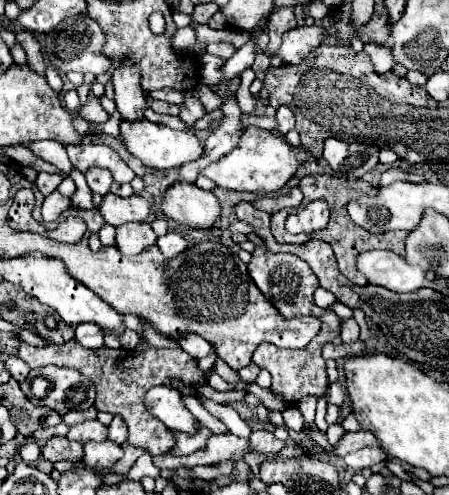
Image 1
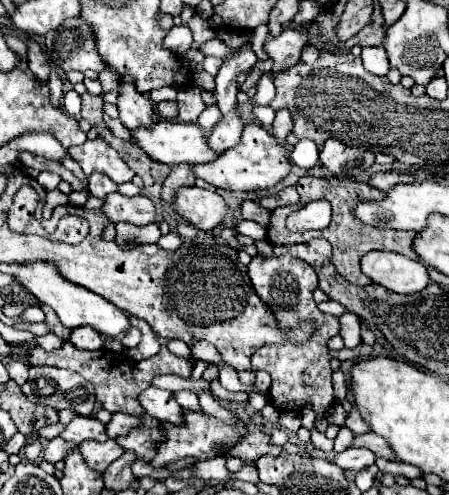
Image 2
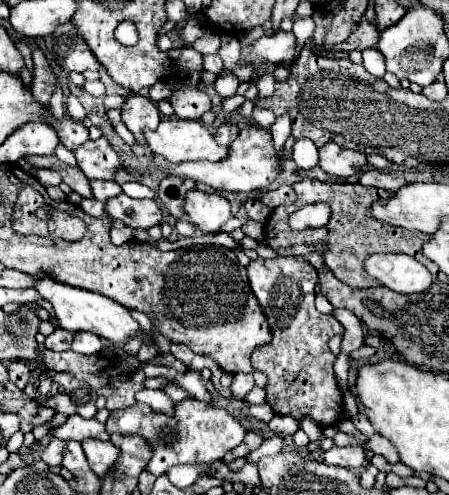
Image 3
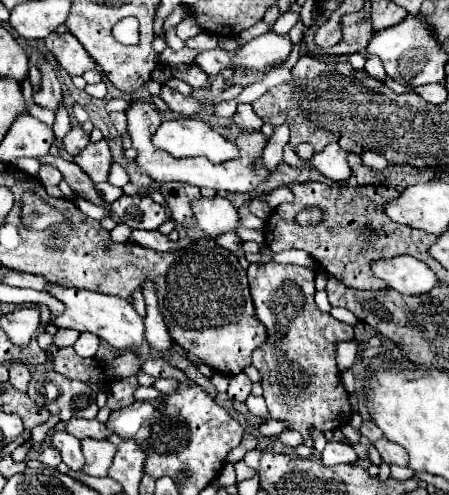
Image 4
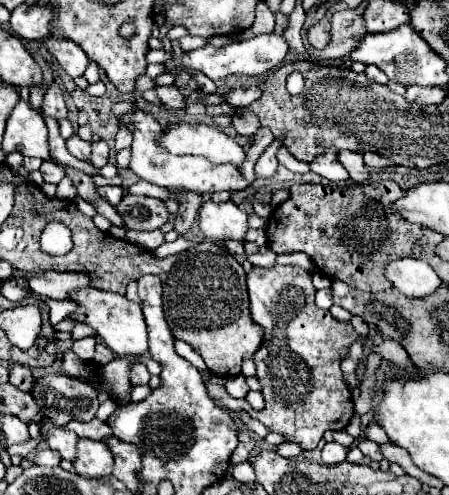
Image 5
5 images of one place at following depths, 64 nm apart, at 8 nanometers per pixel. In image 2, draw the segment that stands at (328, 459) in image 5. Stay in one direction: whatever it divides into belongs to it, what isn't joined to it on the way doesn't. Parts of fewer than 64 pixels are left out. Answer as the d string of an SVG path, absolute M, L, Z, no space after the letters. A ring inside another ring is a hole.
M346 448L344 452L336 454L334 458L334 464L338 464L340 468L344 470L354 470L354 472L360 472L368 466L372 466L376 462L376 454L372 450L366 450L366 448Z

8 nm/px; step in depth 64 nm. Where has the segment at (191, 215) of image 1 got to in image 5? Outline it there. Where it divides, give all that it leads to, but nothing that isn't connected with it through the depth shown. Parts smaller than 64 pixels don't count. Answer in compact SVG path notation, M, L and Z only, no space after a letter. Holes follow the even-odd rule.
M204 202L198 210L198 222L200 230L206 234L212 242L222 240L244 240L244 234L248 230L246 224L248 216L244 210L240 210L234 202Z

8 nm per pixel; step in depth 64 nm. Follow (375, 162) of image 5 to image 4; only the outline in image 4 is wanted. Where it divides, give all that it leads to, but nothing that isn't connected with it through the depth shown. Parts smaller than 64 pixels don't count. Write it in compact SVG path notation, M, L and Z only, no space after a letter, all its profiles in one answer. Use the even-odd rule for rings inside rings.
M374 152L362 154L362 162L364 162L364 166L368 166L372 170L384 170L388 166L388 160L380 154L374 154Z

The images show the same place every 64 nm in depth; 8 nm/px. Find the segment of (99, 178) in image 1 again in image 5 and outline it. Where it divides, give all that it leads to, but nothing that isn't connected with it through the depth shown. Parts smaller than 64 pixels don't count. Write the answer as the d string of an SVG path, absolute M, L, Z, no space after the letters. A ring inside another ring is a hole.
M100 186L100 188L98 188L98 194L100 194L104 200L108 200L112 206L116 206L116 204L122 200L122 196L124 196L122 188L118 188L118 186Z

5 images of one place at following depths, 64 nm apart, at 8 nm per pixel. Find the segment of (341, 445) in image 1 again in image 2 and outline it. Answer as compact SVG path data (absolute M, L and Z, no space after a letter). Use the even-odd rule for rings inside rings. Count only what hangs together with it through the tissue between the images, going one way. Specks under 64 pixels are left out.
M366 432L366 434L356 434L352 448L368 448L372 452L376 452L376 456L382 456L386 460L396 460L394 452L388 448L388 442L382 436L376 436L374 432Z

